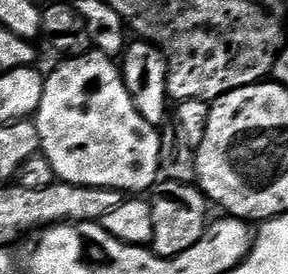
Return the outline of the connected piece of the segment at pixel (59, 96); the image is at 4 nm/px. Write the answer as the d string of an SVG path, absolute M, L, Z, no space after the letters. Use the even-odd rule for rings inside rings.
M95 49L62 62L64 63L51 74L47 74L42 104L34 116L41 152L50 161L57 180L83 187L117 188L125 193L144 193L151 190L160 177L159 130L150 125L134 107L117 62Z

